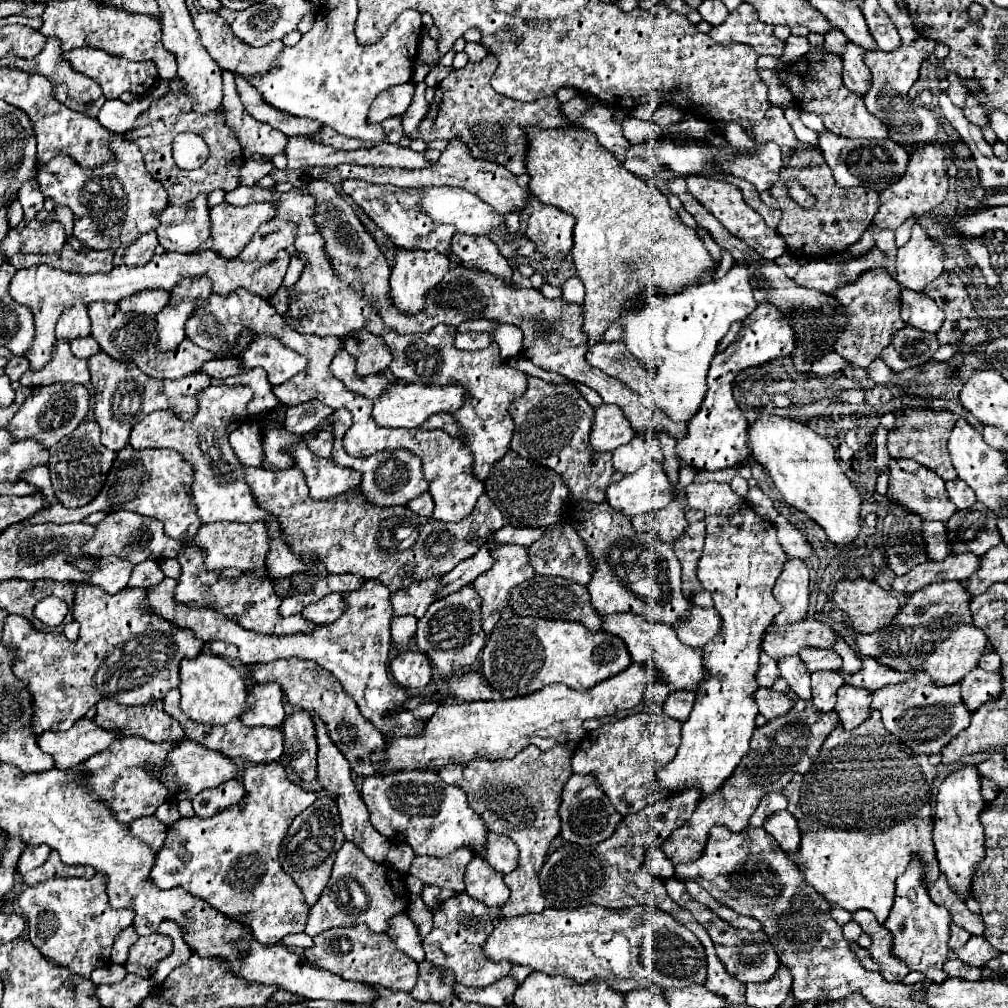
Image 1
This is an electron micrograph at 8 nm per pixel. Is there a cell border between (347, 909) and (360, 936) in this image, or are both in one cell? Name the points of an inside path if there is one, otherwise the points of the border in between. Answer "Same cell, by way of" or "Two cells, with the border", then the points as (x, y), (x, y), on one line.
Two cells, with the border (314, 939), (325, 931), (336, 929), (337, 927), (351, 928), (359, 925), (368, 926), (372, 932), (385, 933)

